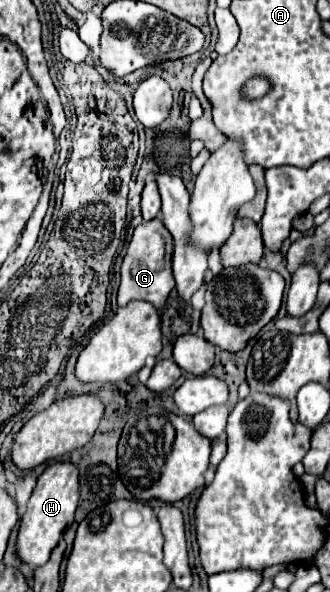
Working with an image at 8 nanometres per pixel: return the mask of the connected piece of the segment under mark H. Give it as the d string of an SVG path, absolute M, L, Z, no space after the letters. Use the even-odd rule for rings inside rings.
M69 462L49 464L43 474L37 478L37 486L27 502L27 510L21 518L19 534L17 534L17 556L21 562L37 568L49 560L51 550L57 546L65 528L73 524L75 508L79 500L79 472Z

